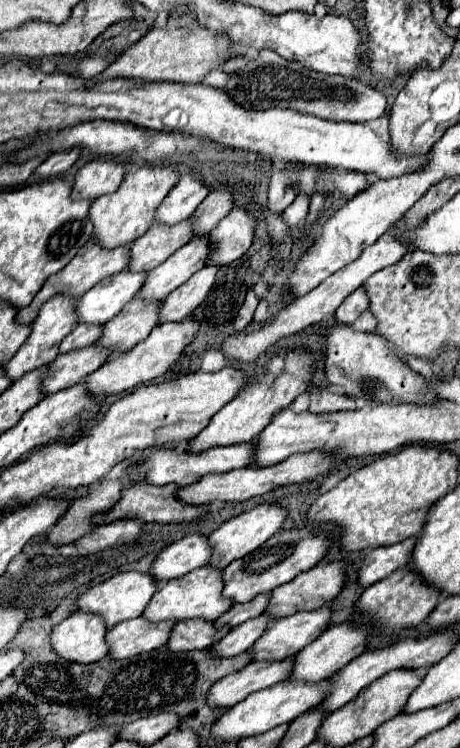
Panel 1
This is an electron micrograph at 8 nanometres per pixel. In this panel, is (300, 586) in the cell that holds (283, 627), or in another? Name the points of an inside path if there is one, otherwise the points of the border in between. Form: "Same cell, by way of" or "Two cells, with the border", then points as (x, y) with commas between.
Two cells, with the border (275, 619), (292, 616), (292, 614), (297, 614), (304, 610), (315, 610), (320, 608), (320, 606), (328, 604)

